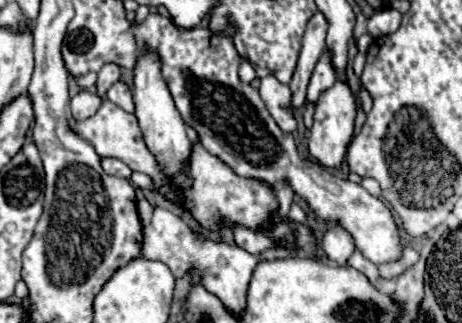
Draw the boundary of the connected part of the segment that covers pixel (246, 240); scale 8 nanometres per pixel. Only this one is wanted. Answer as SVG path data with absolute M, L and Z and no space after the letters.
M238 226L234 230L234 240L240 248L244 248L246 252L264 252L268 248L276 248L278 242L274 238L270 238L268 234L260 232L260 230L252 230L252 228L246 228L246 226Z

